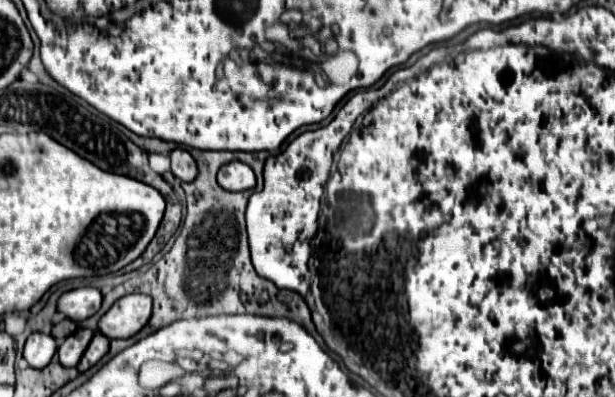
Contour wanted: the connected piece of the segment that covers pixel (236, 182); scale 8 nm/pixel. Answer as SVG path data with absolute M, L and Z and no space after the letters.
M231 161L219 169L219 185L225 191L245 191L255 187L255 173L249 165L241 161Z

